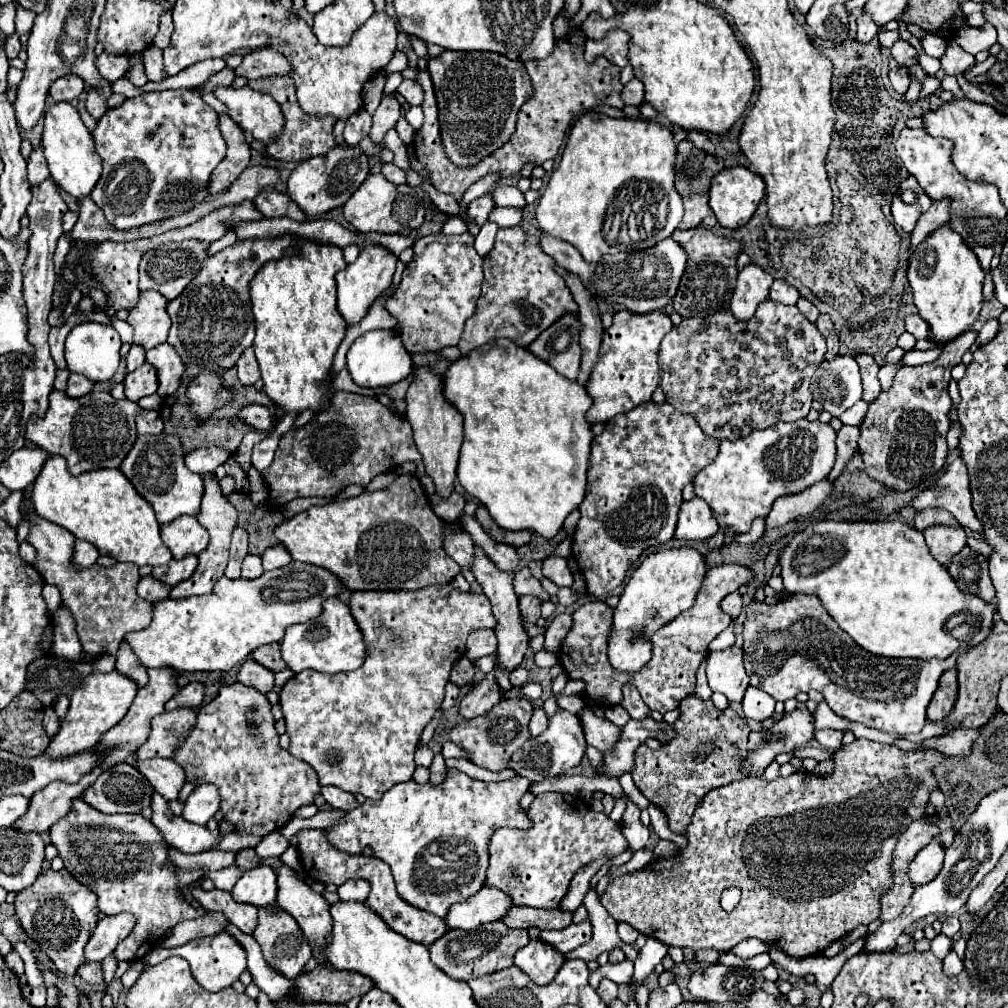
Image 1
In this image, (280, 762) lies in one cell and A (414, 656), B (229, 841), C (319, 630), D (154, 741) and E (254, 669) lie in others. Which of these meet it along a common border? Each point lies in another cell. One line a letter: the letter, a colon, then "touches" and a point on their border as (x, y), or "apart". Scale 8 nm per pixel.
A: touches (307, 763)
B: touches (245, 835)
C: apart
D: touches (179, 746)
E: touches (252, 687)

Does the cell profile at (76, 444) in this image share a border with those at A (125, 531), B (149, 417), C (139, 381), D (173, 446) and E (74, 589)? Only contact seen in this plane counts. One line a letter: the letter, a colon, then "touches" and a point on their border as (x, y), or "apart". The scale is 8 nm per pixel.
A: touches (82, 471)
B: touches (136, 423)
C: touches (131, 400)
D: touches (129, 452)
E: apart

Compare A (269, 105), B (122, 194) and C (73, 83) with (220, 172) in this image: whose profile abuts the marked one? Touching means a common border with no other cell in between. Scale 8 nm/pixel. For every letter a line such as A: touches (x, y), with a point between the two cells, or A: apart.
A: touches (236, 123)
B: touches (224, 155)
C: apart

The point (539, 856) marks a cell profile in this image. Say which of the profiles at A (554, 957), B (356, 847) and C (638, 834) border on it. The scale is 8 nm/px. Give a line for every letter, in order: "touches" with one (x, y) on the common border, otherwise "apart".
A: apart
B: touches (491, 836)
C: touches (623, 835)

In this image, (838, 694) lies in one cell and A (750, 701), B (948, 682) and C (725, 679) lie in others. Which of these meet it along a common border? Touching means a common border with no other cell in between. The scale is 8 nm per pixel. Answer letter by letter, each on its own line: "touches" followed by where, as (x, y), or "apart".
A: touches (764, 691)
B: touches (935, 690)
C: touches (744, 667)

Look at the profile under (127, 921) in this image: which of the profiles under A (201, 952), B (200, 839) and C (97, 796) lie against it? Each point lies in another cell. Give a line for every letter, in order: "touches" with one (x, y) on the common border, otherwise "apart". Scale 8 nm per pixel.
A: apart
B: apart
C: apart

